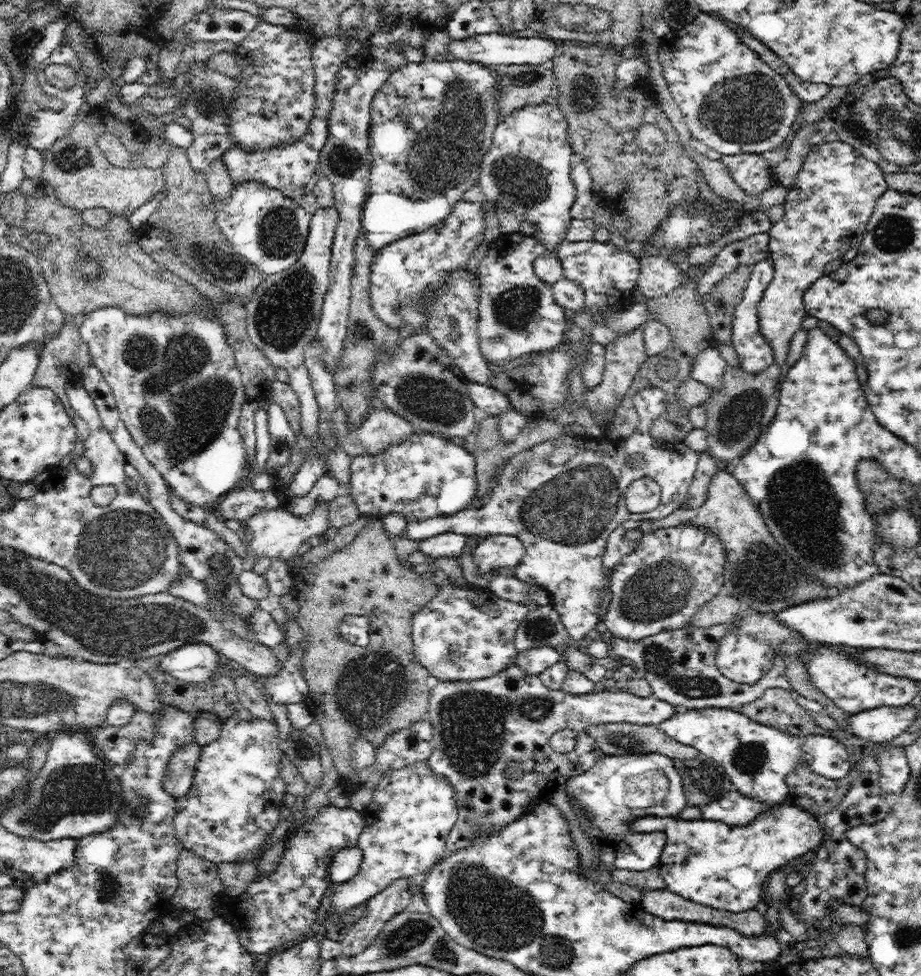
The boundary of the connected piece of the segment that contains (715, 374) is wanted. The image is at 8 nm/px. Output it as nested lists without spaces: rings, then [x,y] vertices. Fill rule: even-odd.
[[[714,345],[705,349],[694,358],[690,376],[694,380],[698,380],[702,384],[706,384],[719,391],[723,387],[723,374],[726,373],[728,365]]]

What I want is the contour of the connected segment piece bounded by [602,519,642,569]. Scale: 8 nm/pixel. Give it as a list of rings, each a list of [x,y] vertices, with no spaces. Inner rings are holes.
[[[626,520],[622,524],[618,525],[608,537],[606,548],[604,550],[604,556],[602,556],[602,565],[609,569],[614,569],[622,560],[622,556],[632,553],[636,546],[635,540],[627,540],[625,537],[628,530],[638,528],[641,526],[642,520]]]

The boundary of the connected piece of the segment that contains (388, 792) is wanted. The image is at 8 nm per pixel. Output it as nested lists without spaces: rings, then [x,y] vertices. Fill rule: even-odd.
[[[428,760],[414,762],[391,774],[383,774],[373,790],[372,801],[363,809],[362,814],[366,821],[357,847],[362,850],[364,858],[356,876],[338,885],[332,884],[332,893],[327,898],[332,902],[328,911],[332,920],[348,914],[348,910],[351,912],[352,909],[365,904],[369,898],[376,896],[398,879],[409,879],[431,871],[448,855],[447,840],[459,817],[454,787],[432,771]]]

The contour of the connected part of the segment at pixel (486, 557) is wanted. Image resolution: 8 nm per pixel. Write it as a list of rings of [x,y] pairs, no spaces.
[[[487,535],[479,539],[472,556],[479,574],[487,577],[520,564],[525,556],[525,546],[514,535]]]

